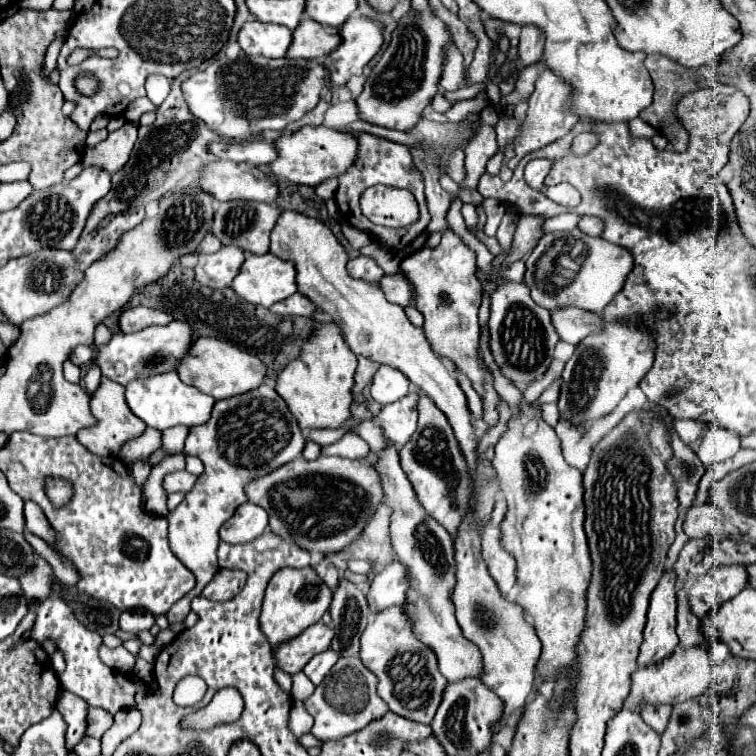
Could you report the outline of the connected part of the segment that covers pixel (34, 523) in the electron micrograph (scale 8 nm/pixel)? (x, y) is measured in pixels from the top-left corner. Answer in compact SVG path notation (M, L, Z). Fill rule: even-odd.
M27 500L23 510L25 510L23 514L25 514L25 526L27 526L27 530L33 532L33 534L37 534L43 540L45 538L49 540L49 536L53 536L53 532L49 532L49 522L45 520L45 514L41 512L41 508L35 502Z

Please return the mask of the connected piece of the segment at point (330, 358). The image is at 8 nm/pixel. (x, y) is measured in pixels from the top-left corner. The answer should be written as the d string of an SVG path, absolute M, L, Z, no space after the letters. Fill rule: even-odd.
M319 322L317 332L313 332L313 340L305 344L305 352L297 360L293 360L277 378L277 394L287 402L301 430L307 428L341 428L351 416L349 406L353 402L353 374L357 368L357 356L349 352L345 340L341 340L341 332L337 332L337 324Z

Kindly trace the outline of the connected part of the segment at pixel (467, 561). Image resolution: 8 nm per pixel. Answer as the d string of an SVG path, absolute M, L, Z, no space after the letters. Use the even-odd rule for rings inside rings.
M473 504L461 532L455 540L457 560L457 588L453 592L455 616L463 630L463 636L479 646L483 656L483 672L479 680L503 700L503 716L493 724L493 734L507 728L513 712L523 710L529 694L537 682L537 660L541 656L541 642L535 628L525 620L523 608L515 602L507 602L499 592L495 580L487 572L487 564L481 558L481 536L473 524Z

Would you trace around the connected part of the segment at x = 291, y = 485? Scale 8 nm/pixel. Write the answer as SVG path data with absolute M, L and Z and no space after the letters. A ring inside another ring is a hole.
M319 456L313 462L295 458L289 464L249 482L245 494L251 502L259 504L269 514L271 532L285 540L293 540L305 550L317 550L323 554L339 552L353 542L365 522L375 514L381 498L381 478L375 470L377 456L369 460L345 460L337 456Z

